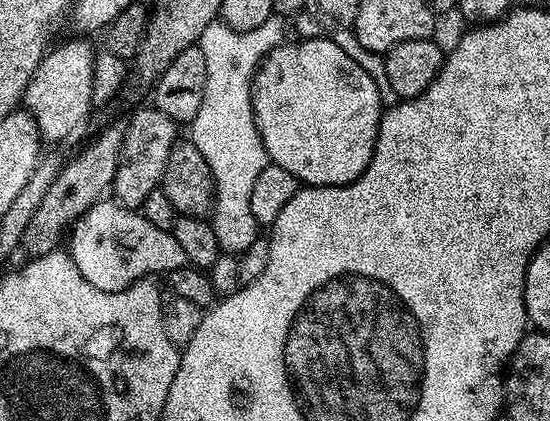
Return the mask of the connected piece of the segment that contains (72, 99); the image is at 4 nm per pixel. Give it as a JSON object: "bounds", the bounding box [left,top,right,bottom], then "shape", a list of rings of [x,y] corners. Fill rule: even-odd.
{"bounds":[22,39,96,141],"shape":[[[75,39],[79,40],[67,40],[59,45],[56,43],[44,55],[35,76],[23,91],[22,103],[37,122],[40,137],[44,141],[65,139],[90,114],[91,108],[93,109],[91,95],[96,53],[91,52],[91,44],[87,41],[90,39]]]}

